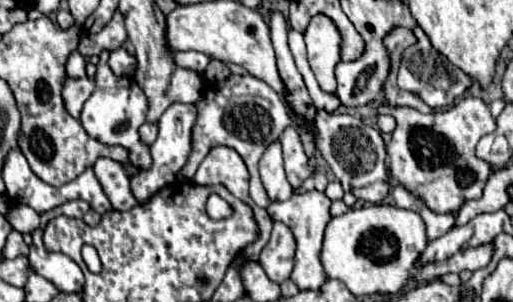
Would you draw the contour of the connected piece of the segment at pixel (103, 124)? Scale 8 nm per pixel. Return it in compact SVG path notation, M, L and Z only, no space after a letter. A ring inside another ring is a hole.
M103 50L97 64L97 78L95 78L95 92L85 102L81 112L81 124L87 130L87 134L107 146L121 146L129 152L129 160L133 166L141 170L149 170L153 166L153 158L149 152L149 146L139 138L139 128L147 120L147 98L143 92L133 90L131 78L119 78L109 68L109 54L111 50ZM97 130L107 138L97 138Z

